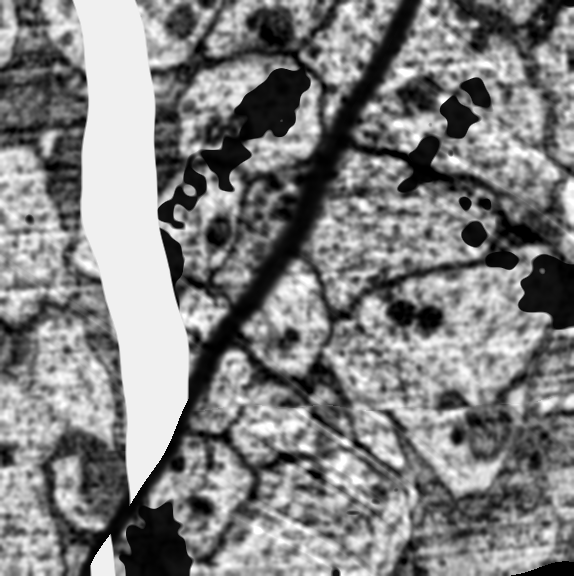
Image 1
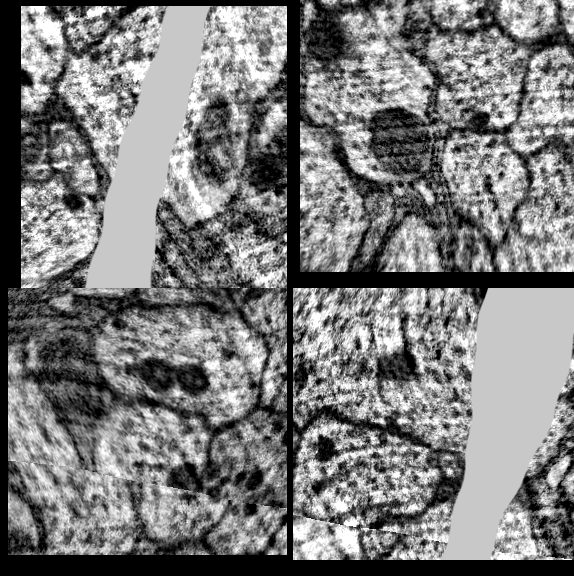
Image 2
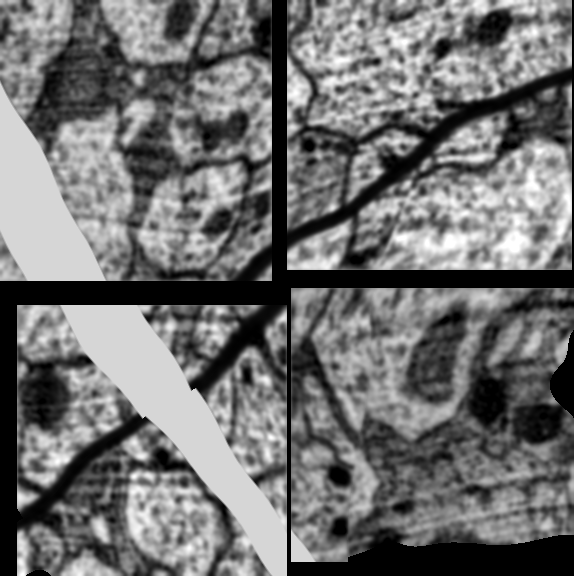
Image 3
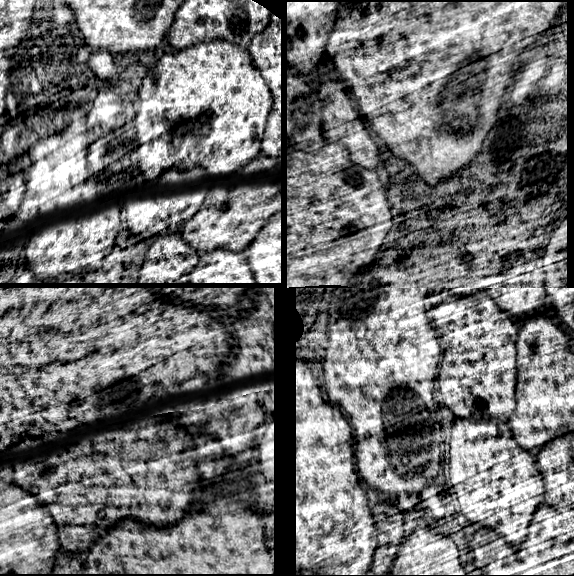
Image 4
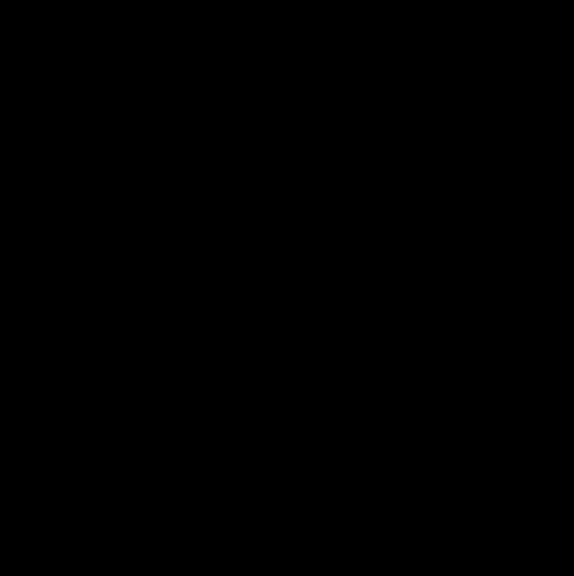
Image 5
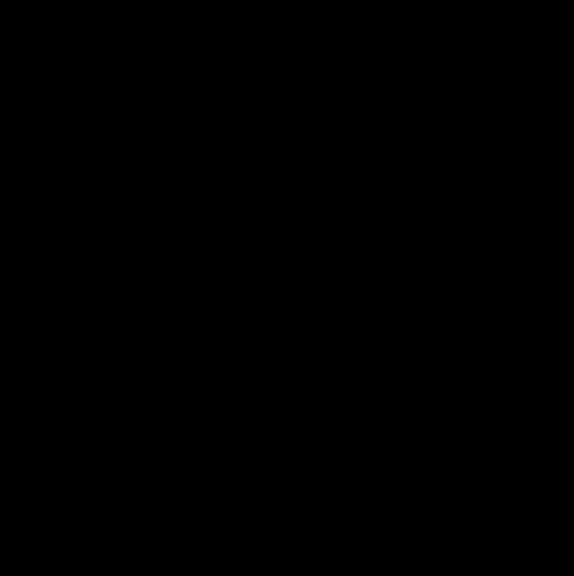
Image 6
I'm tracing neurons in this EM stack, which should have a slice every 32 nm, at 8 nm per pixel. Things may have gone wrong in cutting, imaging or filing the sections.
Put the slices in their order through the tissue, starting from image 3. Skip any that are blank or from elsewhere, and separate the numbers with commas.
3, 4, 2, 1

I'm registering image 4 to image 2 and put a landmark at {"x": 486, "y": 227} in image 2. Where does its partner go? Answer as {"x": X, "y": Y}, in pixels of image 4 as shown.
{"x": 505, "y": 535}

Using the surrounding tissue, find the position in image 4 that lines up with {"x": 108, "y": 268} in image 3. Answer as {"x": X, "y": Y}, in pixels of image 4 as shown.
{"x": 92, "y": 245}

